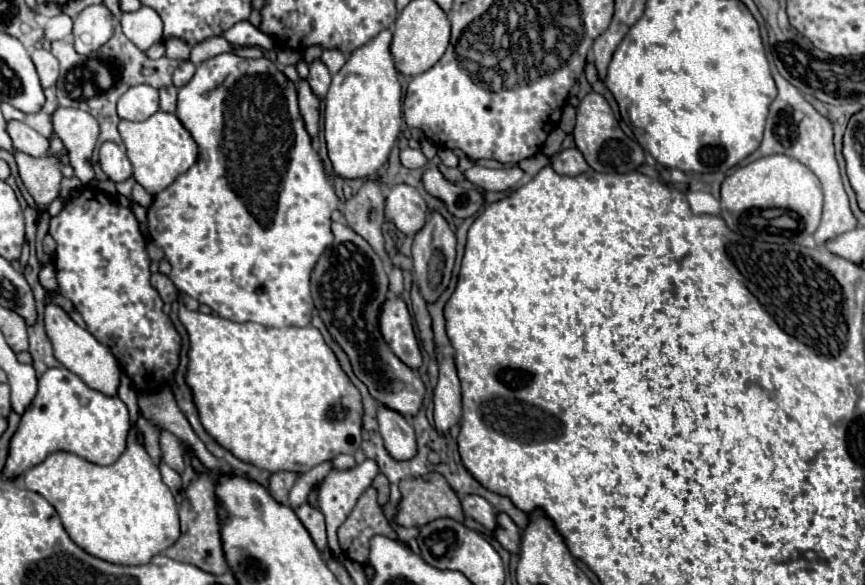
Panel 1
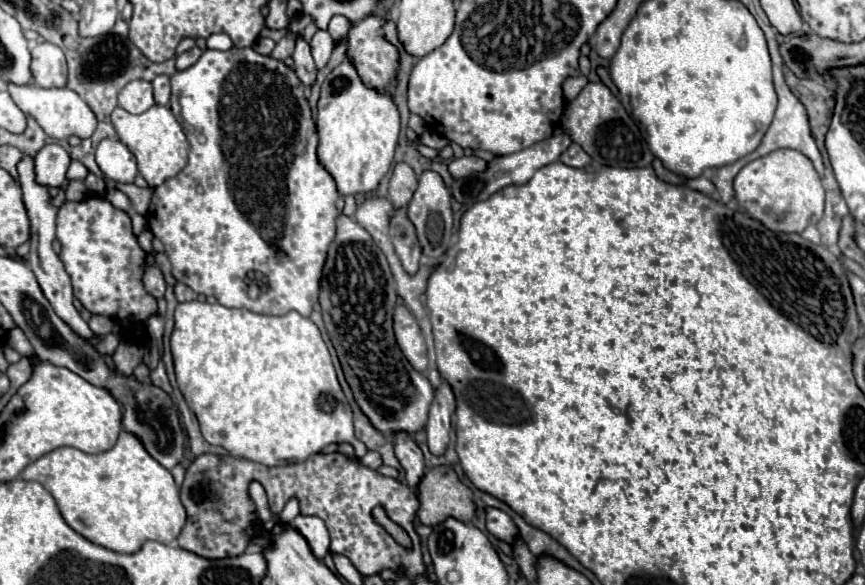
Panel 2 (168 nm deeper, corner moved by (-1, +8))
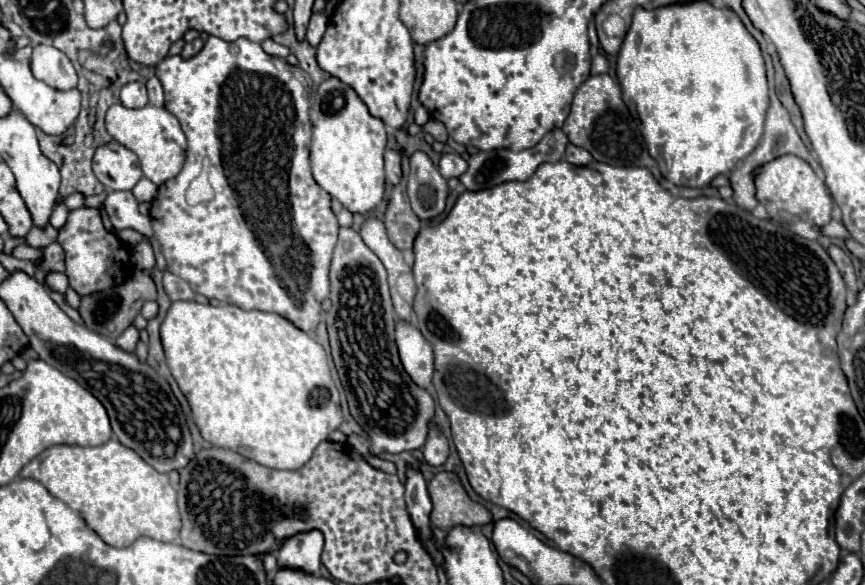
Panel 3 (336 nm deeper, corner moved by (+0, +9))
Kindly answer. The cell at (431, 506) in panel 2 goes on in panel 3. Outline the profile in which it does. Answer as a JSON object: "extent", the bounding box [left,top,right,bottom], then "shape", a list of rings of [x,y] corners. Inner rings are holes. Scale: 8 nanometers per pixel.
{"extent":[429,472,491,530],"shape":[[[437,472],[429,480],[429,496],[433,502],[431,524],[441,530],[449,530],[453,526],[483,526],[491,522],[491,514],[485,506],[469,500],[465,488],[461,486],[453,472]]]}

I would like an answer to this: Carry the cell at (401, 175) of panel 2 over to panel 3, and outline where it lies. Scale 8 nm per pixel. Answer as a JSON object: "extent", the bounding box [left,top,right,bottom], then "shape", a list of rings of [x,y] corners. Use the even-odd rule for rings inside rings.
{"extent":[385,150,401,186],"shape":[[[395,150],[385,152],[385,174],[393,186],[401,182],[401,156]]]}

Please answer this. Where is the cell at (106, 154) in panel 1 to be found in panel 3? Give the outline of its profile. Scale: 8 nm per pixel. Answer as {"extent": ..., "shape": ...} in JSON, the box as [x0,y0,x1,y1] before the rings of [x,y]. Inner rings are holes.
{"extent":[93,140,143,190],"shape":[[[115,140],[97,148],[93,172],[111,190],[131,190],[143,176],[137,156]]]}

